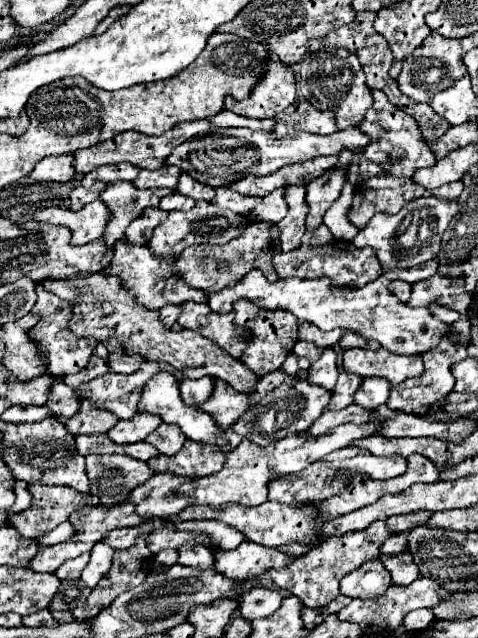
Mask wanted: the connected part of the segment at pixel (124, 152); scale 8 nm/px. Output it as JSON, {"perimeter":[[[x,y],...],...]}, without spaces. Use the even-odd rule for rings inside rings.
{"perimeter":[[[193,121],[193,123],[183,123],[183,127],[175,127],[173,131],[169,131],[167,135],[161,135],[161,137],[149,137],[145,133],[137,133],[137,131],[125,131],[105,143],[99,143],[99,145],[93,145],[93,147],[87,147],[87,149],[79,149],[75,155],[75,171],[79,175],[87,175],[89,171],[101,167],[101,165],[115,165],[115,163],[121,163],[121,161],[127,161],[127,163],[133,163],[141,169],[159,169],[165,165],[165,157],[169,157],[169,153],[181,145],[185,139],[191,137],[193,133],[193,127],[195,127],[195,133],[203,133],[205,131],[205,121]],[[185,127],[191,127],[191,131],[187,131]]]}

